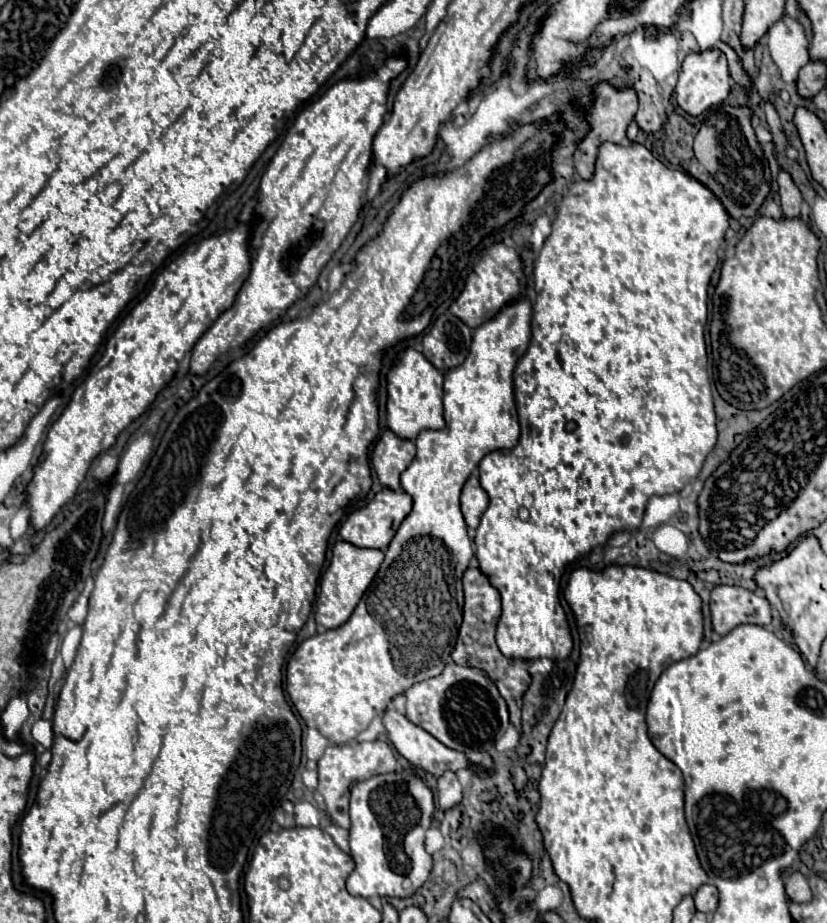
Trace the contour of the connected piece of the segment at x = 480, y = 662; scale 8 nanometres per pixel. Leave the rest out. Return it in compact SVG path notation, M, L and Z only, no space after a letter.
M467 569L465 571L463 589L465 589L463 623L461 623L459 637L457 637L457 643L453 647L451 659L457 665L483 669L491 677L491 681L497 685L501 697L507 701L509 713L511 713L511 723L517 729L521 729L521 697L531 683L531 675L527 673L527 665L521 659L505 657L495 643L495 627L497 627L497 621L499 621L499 615L501 615L499 591L489 583L489 579L479 569Z

